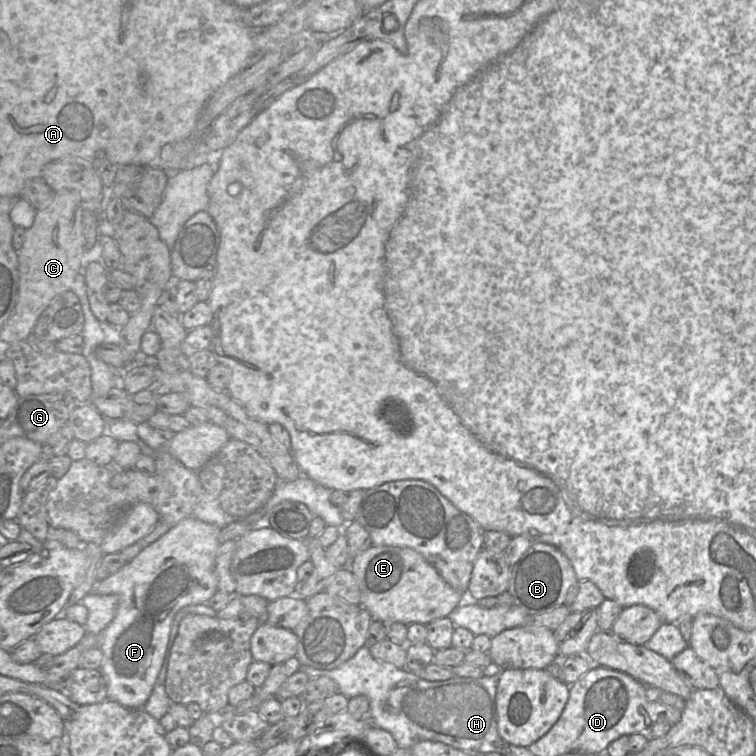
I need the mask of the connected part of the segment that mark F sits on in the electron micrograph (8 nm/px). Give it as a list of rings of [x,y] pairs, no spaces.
[[[194,516],[185,518],[92,590],[118,597],[114,619],[99,634],[98,647],[103,653],[99,669],[106,681],[108,699],[127,708],[143,708],[149,699],[176,614],[184,607],[206,603],[218,591],[215,565],[221,529]]]

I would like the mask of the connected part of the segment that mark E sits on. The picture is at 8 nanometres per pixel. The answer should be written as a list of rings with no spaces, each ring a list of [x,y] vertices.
[[[371,546],[351,559],[350,570],[361,589],[360,605],[369,612],[372,621],[427,625],[438,618],[448,617],[458,607],[462,597],[462,593],[452,588],[421,554],[407,547]]]

